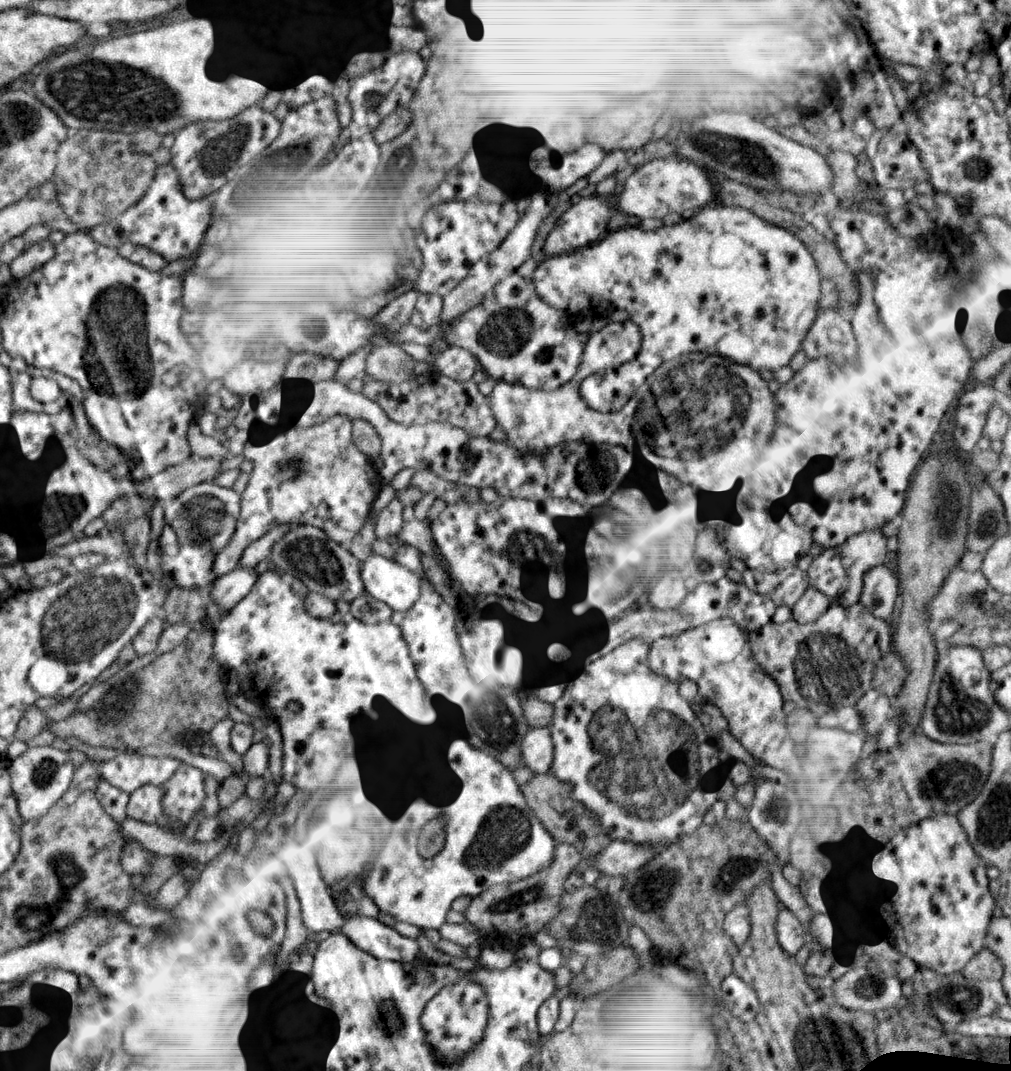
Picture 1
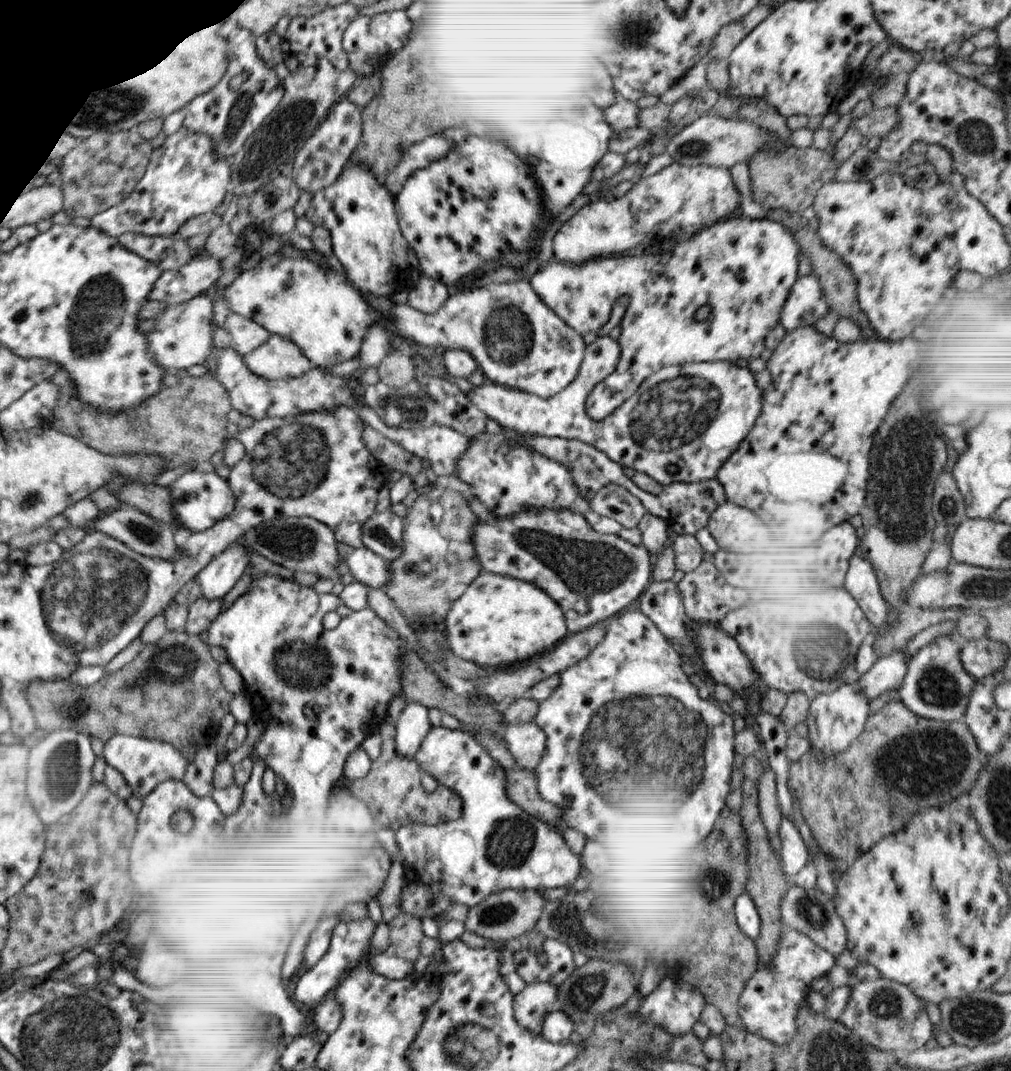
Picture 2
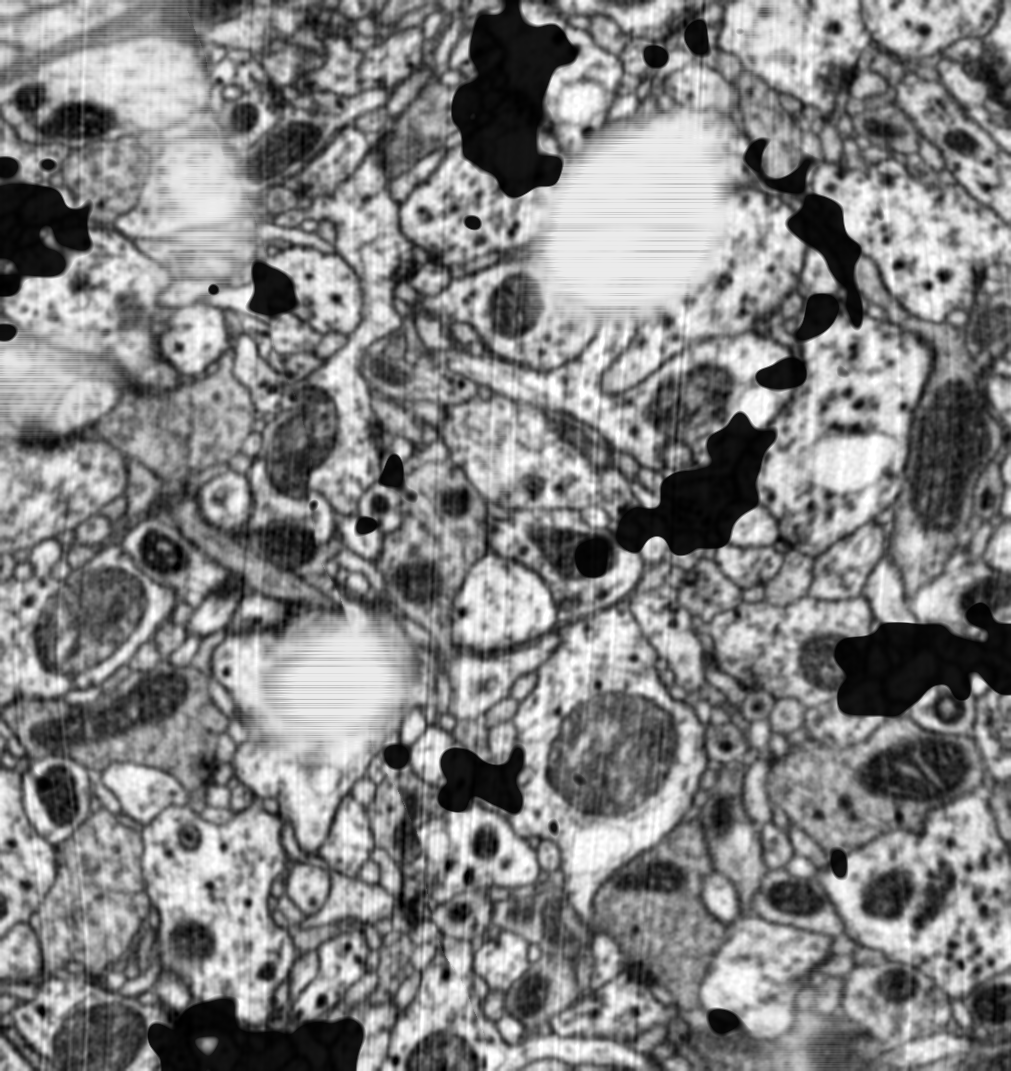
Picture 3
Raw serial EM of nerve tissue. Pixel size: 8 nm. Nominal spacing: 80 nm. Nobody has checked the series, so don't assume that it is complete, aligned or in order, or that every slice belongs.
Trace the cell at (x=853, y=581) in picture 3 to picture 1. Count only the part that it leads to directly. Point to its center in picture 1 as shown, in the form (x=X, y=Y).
(x=838, y=572)

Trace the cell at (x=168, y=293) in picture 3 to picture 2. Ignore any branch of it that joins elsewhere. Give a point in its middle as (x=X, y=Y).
(x=177, y=286)

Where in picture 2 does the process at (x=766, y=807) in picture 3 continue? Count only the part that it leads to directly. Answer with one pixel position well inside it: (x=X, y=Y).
(x=770, y=812)

